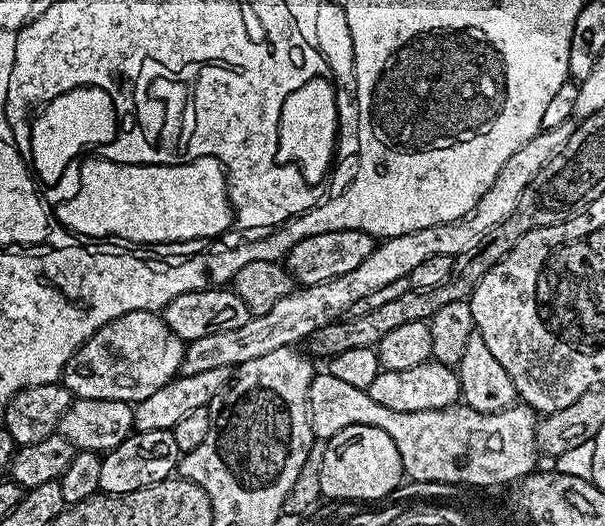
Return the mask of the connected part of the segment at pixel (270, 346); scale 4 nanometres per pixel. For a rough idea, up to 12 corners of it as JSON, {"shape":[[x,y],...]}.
{"shape":[[570,125],[507,158],[463,218],[382,239],[351,274],[298,287],[239,330],[188,341],[180,375],[300,345],[519,206]]}

